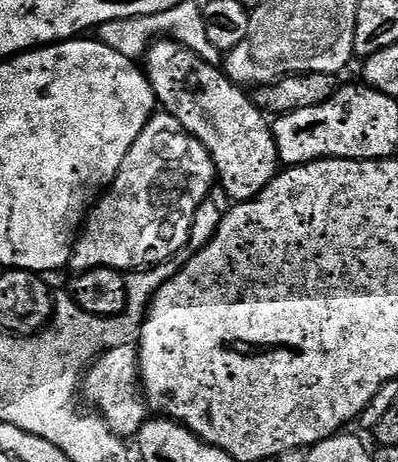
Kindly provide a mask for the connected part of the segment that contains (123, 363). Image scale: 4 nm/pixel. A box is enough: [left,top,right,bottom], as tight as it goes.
[84,344,148,437]

